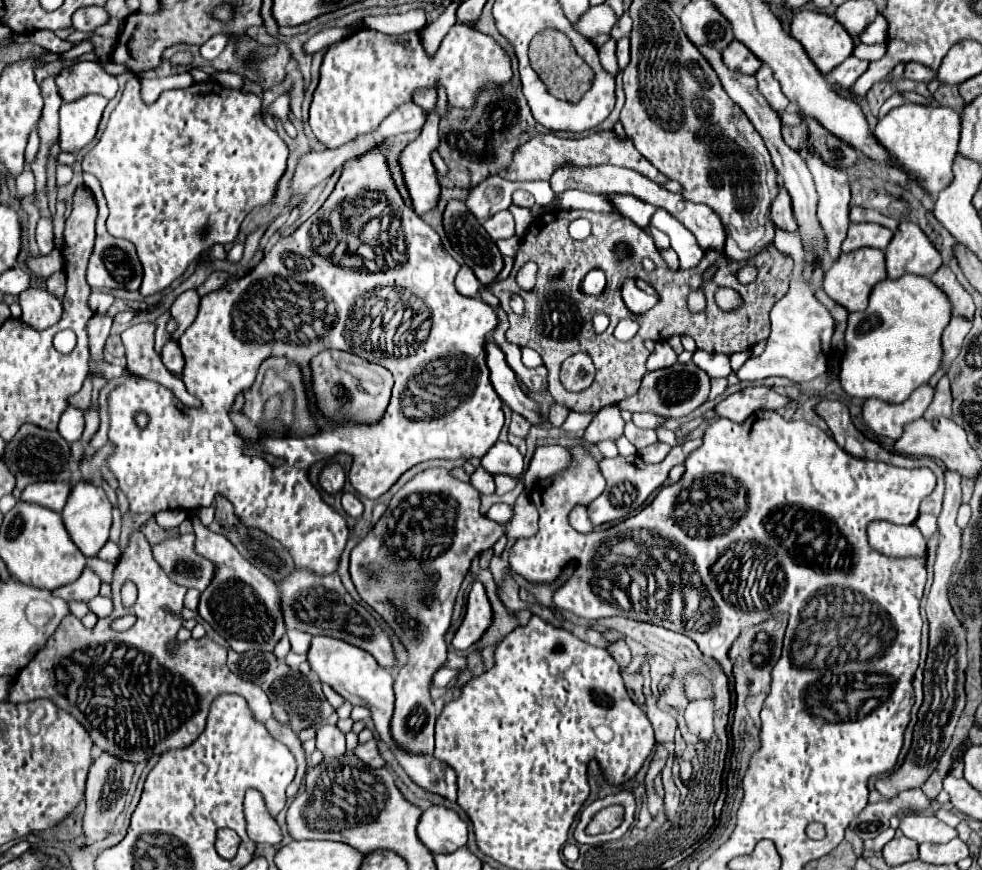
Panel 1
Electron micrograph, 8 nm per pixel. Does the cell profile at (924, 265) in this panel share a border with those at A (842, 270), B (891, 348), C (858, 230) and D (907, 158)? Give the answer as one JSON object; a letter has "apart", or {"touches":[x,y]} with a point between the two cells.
{"A":{"touches":[885,264]},"B":{"touches":[909,273]},"C":{"touches":[890,241]},"D":"apart"}

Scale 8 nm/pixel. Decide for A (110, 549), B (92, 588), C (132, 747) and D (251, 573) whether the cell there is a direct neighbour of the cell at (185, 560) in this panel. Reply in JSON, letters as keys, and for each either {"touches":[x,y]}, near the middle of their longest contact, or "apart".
{"A":"apart","B":"apart","C":{"touches":[164,570]},"D":{"touches":[204,558]}}

